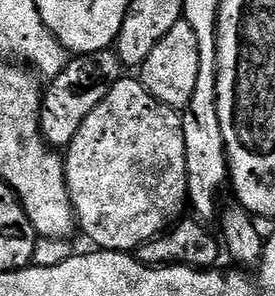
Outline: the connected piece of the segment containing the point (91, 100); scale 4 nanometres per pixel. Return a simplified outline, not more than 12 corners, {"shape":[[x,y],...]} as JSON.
{"shape":[[116,52],[74,56],[41,98],[41,134],[68,147],[122,80]]}

